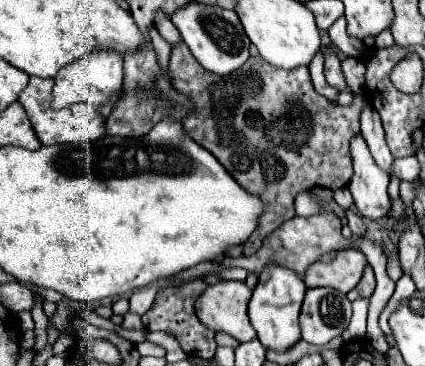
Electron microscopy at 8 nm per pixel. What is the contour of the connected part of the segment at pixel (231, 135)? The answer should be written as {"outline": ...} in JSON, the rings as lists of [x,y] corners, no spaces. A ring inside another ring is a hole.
{"outline":[[[182,41],[172,47],[170,75],[172,85],[194,101],[194,111],[186,119],[182,119],[186,133],[196,143],[206,147],[244,189],[248,189],[250,193],[258,193],[264,201],[264,213],[256,231],[244,243],[244,255],[256,253],[268,233],[294,217],[294,197],[298,193],[312,187],[326,187],[334,191],[348,185],[352,177],[352,157],[348,145],[350,139],[360,131],[360,111],[364,105],[362,95],[354,95],[354,103],[350,107],[332,105],[326,97],[314,91],[308,67],[286,71],[268,65],[260,57],[250,57],[238,71],[220,77],[200,67],[196,57],[192,57],[190,49]]]}

